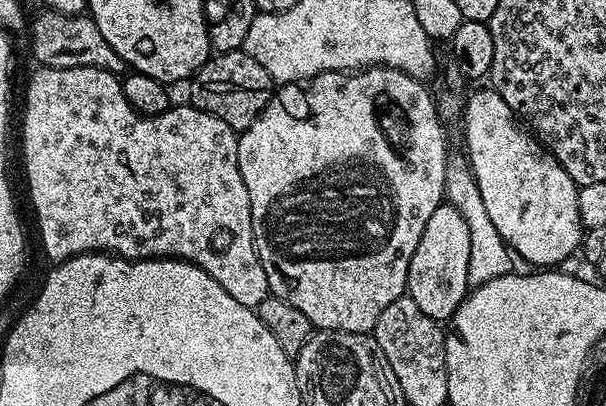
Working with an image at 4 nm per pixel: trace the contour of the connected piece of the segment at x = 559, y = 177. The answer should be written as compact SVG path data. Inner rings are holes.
M493 88L466 94L461 110L467 136L466 160L471 166L485 211L516 258L524 257L531 267L559 267L571 252L580 248L585 232L577 211L580 186L557 163L538 140L517 120L515 112Z

